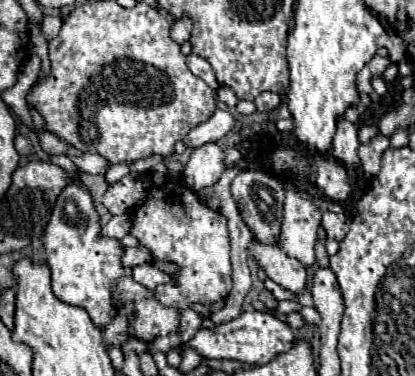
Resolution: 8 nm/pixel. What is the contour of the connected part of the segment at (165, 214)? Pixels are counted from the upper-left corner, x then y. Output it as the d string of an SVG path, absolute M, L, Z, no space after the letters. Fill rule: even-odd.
M167 183L163 187L149 189L149 197L145 205L135 209L133 213L133 229L131 235L139 239L141 245L149 247L157 259L173 261L181 265L181 273L173 275L175 285L159 285L155 289L155 297L165 307L181 309L181 325L175 335L157 337L149 343L149 353L167 353L173 347L179 347L181 341L187 343L197 329L201 329L201 315L191 309L191 303L211 305L221 301L231 291L231 263L229 263L229 233L227 221L221 213L203 205L191 191L187 191L179 183Z

